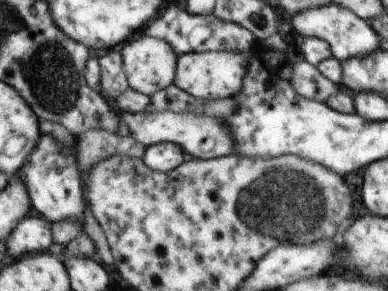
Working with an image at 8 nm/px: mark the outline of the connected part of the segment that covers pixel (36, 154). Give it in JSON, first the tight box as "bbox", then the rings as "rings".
{"bbox":[19,136,86,227],"rings":[[[42,136],[38,147],[31,153],[19,173],[30,192],[34,211],[42,213],[47,221],[57,223],[71,220],[83,224],[84,227],[86,199],[73,149],[61,146],[51,136]]]}

